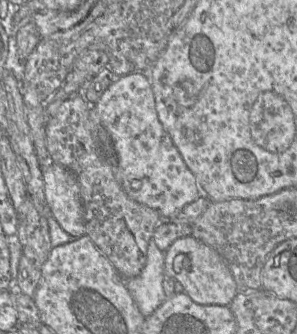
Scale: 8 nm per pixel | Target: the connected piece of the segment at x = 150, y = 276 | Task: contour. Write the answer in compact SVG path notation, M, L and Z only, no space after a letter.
M150 239L144 268L125 285L144 317L150 316L167 298L163 289L165 253Z

